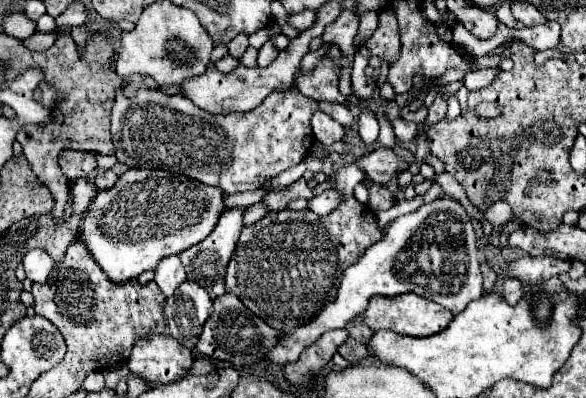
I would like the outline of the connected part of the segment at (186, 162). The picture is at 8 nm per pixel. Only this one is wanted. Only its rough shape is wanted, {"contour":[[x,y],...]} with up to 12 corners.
{"contour":[[294,85],[210,115],[118,89],[118,161],[230,195],[304,161],[316,99]]}

